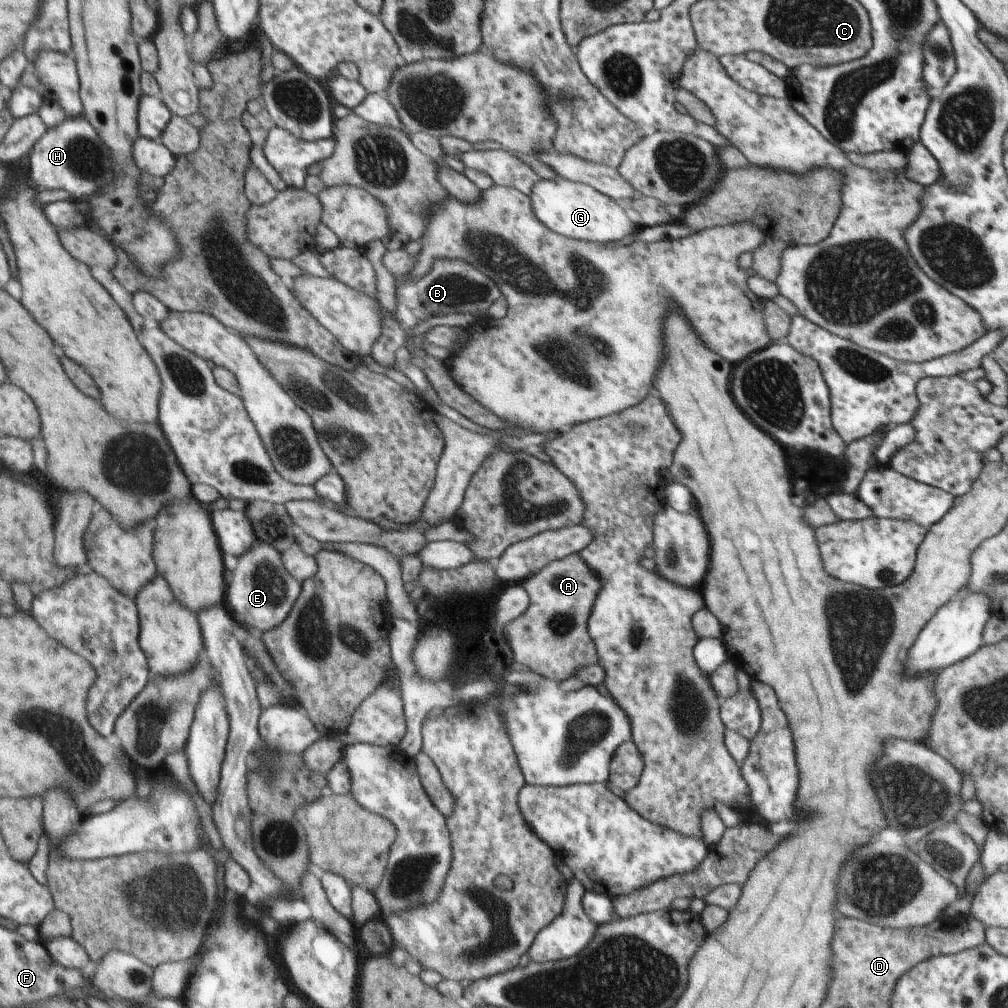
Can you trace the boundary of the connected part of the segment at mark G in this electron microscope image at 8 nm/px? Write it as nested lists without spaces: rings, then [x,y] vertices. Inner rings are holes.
[[[564,177],[537,180],[529,192],[528,200],[531,202],[532,212],[541,224],[571,240],[615,242],[640,229],[640,226],[632,224],[625,215],[625,206],[588,185],[565,180]]]

